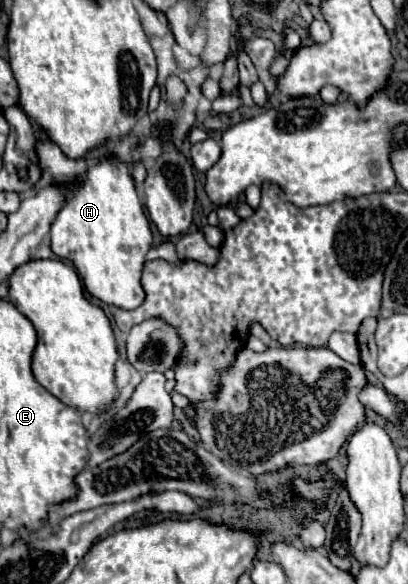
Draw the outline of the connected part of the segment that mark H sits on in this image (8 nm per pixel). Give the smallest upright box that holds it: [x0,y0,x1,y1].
[36,139,152,311]

